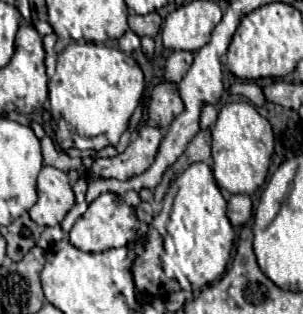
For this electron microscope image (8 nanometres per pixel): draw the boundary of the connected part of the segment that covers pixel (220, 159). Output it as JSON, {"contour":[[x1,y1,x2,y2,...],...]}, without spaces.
{"contour":[[247,101,227,103,221,107,217,123,211,129,213,149,213,175,219,187,229,193,253,195,265,181,273,155,273,129,265,117,261,117]]}

